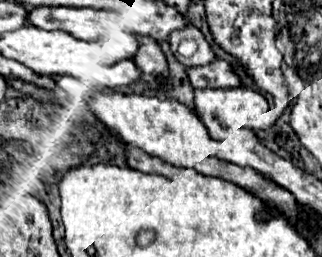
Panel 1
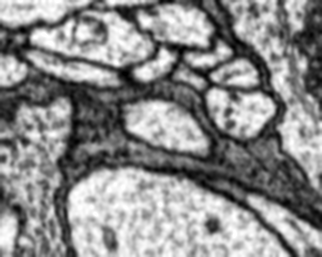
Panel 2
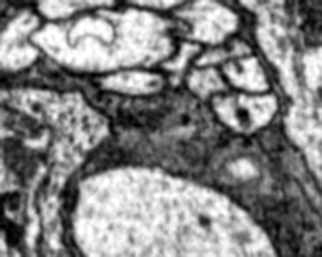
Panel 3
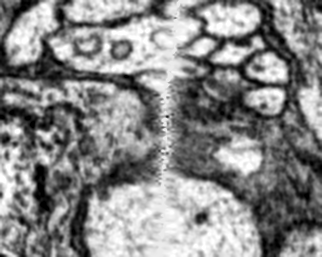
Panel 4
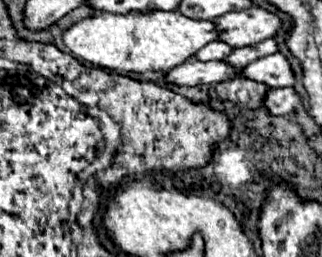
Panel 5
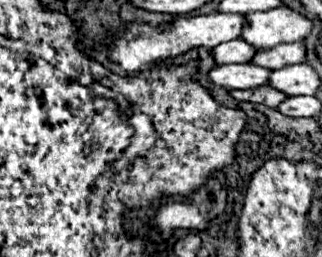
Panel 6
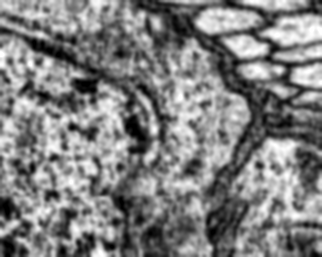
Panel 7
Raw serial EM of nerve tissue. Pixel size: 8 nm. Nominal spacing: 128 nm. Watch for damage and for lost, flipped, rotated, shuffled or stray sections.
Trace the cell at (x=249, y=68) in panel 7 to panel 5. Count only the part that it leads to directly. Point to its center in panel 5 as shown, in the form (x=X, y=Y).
(x=190, y=73)

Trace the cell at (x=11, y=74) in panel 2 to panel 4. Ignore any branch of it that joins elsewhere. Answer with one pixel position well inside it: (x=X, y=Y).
(x=25, y=44)

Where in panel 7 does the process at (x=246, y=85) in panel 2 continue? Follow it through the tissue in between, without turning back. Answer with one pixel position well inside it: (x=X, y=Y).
(x=314, y=76)

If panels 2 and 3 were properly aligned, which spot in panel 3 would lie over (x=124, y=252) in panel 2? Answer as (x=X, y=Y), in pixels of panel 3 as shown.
(x=127, y=252)

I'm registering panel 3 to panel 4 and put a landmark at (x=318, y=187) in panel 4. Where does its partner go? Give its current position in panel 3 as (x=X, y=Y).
(x=316, y=202)

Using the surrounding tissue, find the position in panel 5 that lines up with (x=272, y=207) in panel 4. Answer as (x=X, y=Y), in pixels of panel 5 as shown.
(x=271, y=215)

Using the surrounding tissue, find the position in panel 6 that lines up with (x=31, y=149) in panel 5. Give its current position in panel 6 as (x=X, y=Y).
(x=31, y=155)

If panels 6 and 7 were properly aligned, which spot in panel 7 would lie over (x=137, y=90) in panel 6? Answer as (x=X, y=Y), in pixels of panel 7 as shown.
(x=123, y=84)

